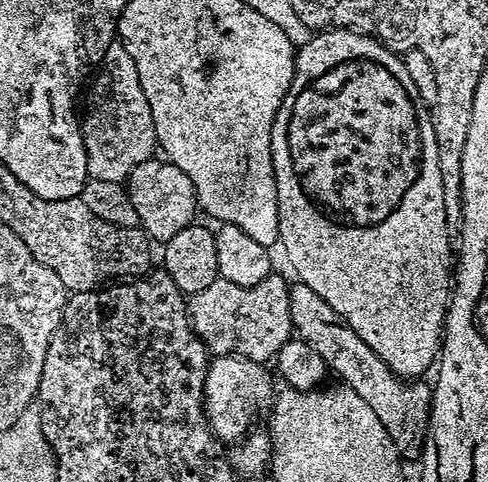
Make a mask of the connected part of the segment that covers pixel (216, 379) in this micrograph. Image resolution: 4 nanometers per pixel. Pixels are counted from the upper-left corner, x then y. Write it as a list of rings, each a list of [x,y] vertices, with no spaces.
[[[240,355],[215,356],[207,368],[205,390],[203,391],[203,409],[206,414],[207,424],[217,440],[225,444],[237,442],[252,429],[252,422],[259,416],[266,415],[274,405],[275,389],[273,380],[262,363],[246,360]]]

